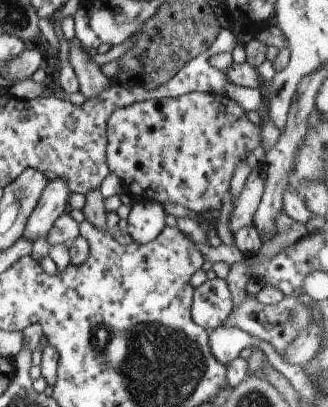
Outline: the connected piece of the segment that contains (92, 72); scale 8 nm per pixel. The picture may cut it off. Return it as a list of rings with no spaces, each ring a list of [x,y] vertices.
[[[77,40],[70,42],[69,60],[85,100],[98,98],[110,88],[109,78],[104,75],[100,66],[90,61],[91,56],[92,52],[82,49]]]

